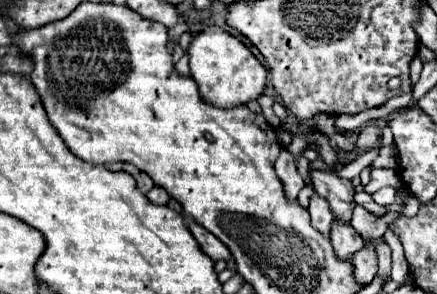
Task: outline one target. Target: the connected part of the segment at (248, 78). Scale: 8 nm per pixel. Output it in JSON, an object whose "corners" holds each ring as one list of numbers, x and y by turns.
{"corners":[[210,25,202,33,194,35,186,53,190,57,192,77,200,87,200,95,208,103,216,103,218,107,236,107,258,99,266,87,268,71,264,65,260,65,260,61,236,35,230,35,222,27]]}

